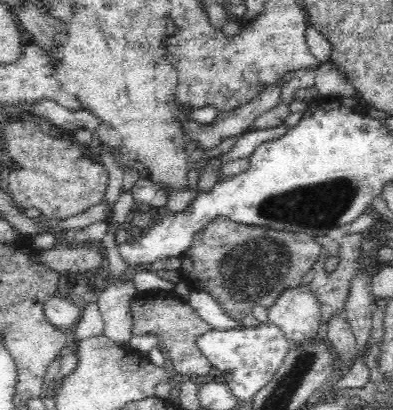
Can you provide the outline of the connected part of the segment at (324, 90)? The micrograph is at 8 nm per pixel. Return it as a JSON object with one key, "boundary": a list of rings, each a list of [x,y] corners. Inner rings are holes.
{"boundary":[[[326,62],[325,64],[321,64],[320,67],[317,69],[314,86],[315,86],[315,89],[318,91],[320,98],[322,98],[324,100],[328,100],[330,98],[342,99],[344,97],[355,97],[355,98],[357,98],[357,100],[359,100],[359,102],[361,102],[360,99],[358,99],[358,97],[356,97],[357,92],[355,92],[355,88],[353,88],[353,85],[351,85],[351,83],[349,83],[349,82],[347,82],[347,80],[345,80],[345,76],[343,76],[343,72],[339,72],[329,62]]]}

